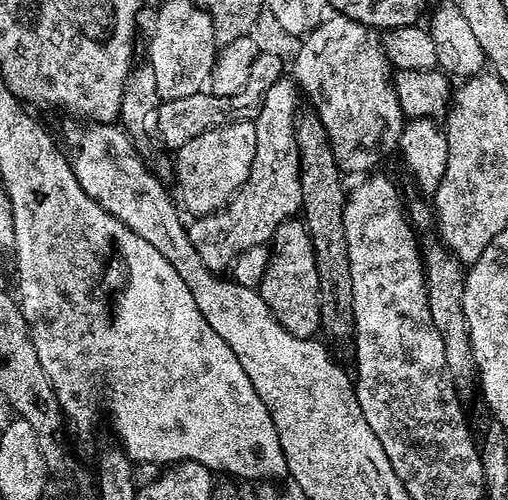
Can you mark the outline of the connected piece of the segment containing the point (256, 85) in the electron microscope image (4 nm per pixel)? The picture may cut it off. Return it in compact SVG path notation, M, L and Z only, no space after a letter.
M260 52L252 64L252 72L248 74L248 84L236 92L236 96L216 96L209 92L184 96L180 100L163 101L156 115L156 135L170 152L176 152L188 140L208 132L212 128L220 128L237 122L248 122L258 117L264 104L264 96L268 96L268 88L283 77L282 62L274 54Z

